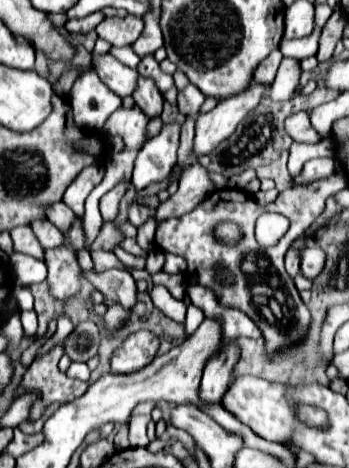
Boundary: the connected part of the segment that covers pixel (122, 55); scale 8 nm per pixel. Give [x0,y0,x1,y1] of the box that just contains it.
[110,47,140,65]

